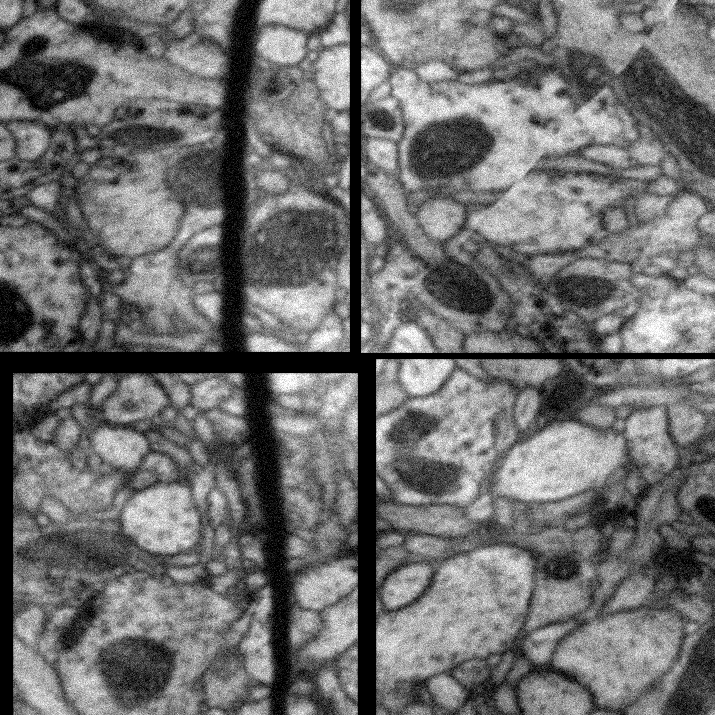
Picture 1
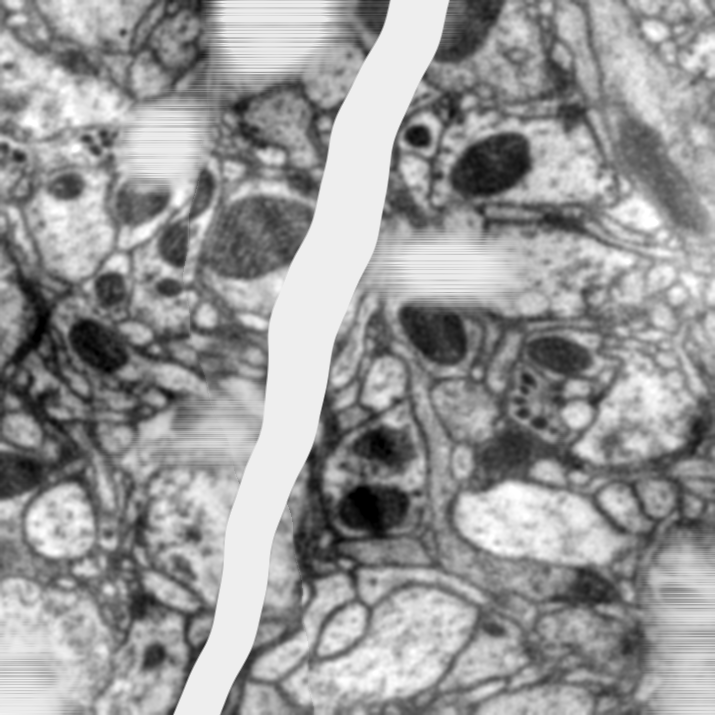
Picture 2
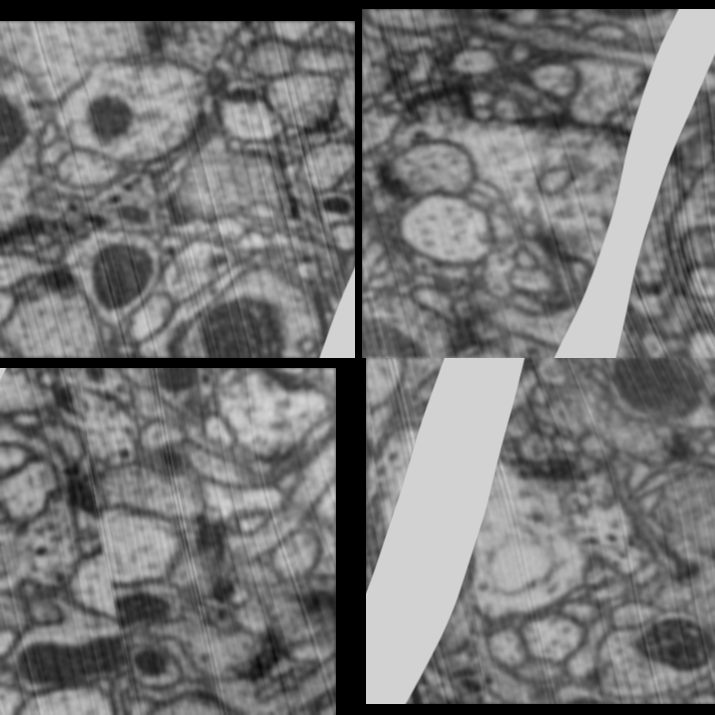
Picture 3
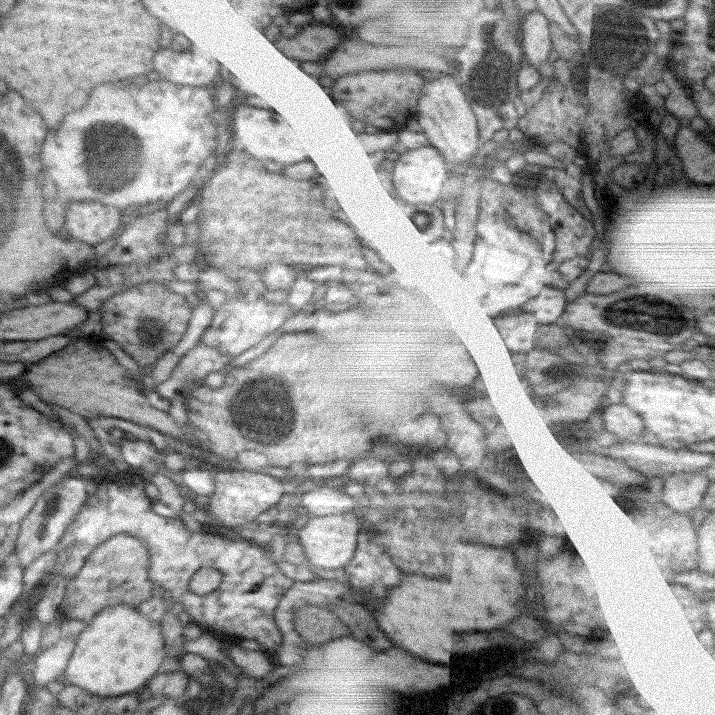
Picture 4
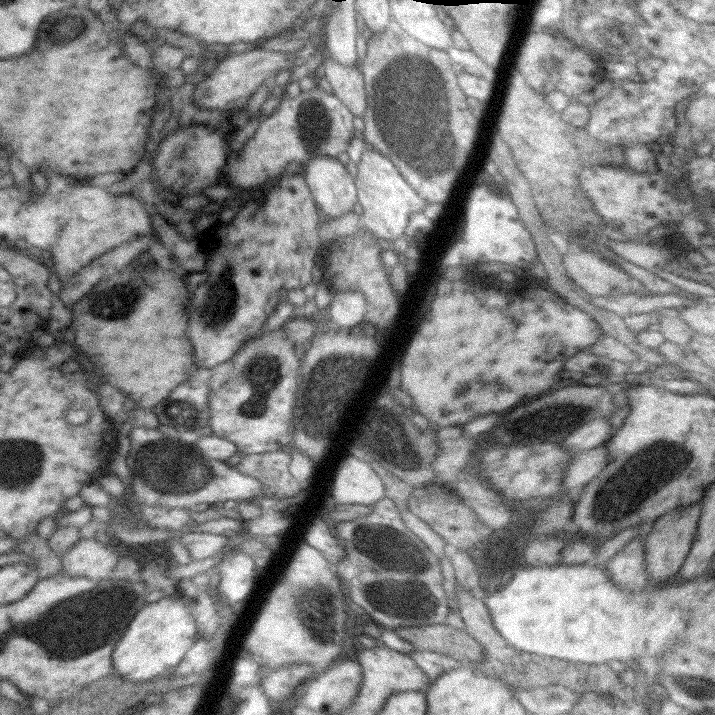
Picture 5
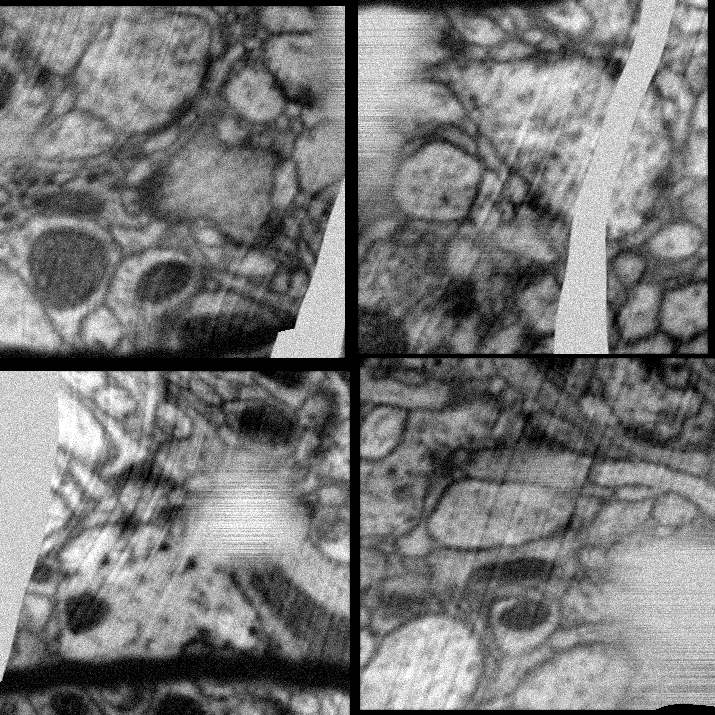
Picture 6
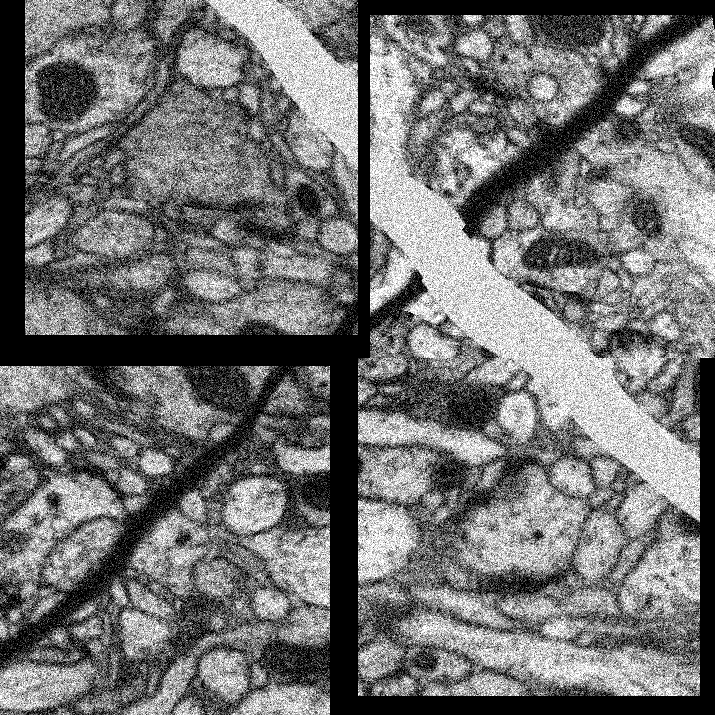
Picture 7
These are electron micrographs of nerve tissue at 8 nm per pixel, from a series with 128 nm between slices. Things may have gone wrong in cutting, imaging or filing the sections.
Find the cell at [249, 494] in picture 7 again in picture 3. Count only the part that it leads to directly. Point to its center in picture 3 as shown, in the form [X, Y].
[24, 494]

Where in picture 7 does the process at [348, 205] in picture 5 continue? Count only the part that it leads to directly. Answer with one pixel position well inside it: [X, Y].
[206, 60]

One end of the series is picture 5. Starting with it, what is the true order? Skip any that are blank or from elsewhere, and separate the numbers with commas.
5, 2, 1, 6, 3, 4, 7

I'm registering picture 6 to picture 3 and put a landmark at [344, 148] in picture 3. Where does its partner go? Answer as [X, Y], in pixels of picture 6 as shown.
[56, 498]

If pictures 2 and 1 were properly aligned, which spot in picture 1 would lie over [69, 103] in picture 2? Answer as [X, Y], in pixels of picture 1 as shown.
[123, 83]

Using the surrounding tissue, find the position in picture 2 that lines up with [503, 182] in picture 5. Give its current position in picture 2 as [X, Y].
[586, 113]

